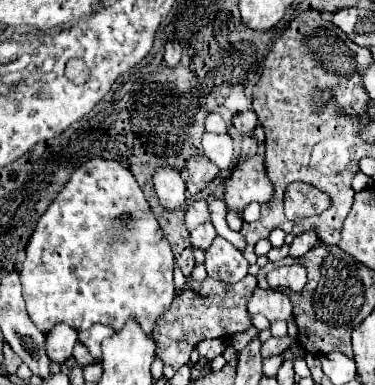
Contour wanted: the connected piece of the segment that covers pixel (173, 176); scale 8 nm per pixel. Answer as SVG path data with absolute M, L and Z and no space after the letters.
M158 166L152 176L154 190L160 198L160 204L166 210L176 210L186 204L186 184L180 176L180 172L168 168L168 166Z

